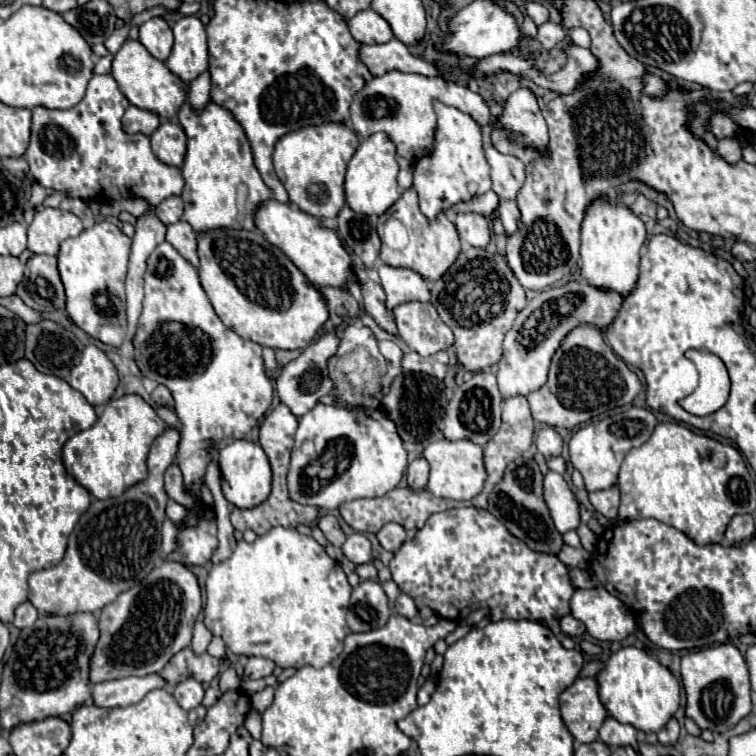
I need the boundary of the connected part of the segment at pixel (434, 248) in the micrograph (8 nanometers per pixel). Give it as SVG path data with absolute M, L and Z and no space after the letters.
M413 188L405 190L401 194L401 198L379 218L377 222L377 232L383 240L383 230L385 230L385 222L389 222L391 218L399 220L403 224L403 228L407 230L407 244L403 248L391 248L387 244L381 246L381 260L389 266L397 266L397 268L409 268L413 272L417 272L419 276L423 276L425 280L439 280L447 270L449 266L457 260L459 256L459 250L461 250L461 244L459 244L459 236L457 236L457 230L453 226L453 222L449 222L449 218L445 216L443 220L439 218L437 220L427 220L423 216L423 212L419 210L419 204L417 204L417 194Z

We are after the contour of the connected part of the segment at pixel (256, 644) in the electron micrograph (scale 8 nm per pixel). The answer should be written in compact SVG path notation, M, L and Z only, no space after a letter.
M273 526L251 544L241 540L231 558L211 566L205 590L207 604L203 622L209 632L223 638L225 646L237 656L271 658L281 668L303 668L307 664L323 668L341 654L343 640L351 632L345 622L351 596L345 572L327 556L325 548L317 544L315 538L299 534L293 528Z

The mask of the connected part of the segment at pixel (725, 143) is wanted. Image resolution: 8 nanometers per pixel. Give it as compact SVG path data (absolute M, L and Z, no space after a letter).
M735 138L719 140L715 152L717 152L725 162L729 162L729 164L737 164L737 162L743 158L743 152L741 152L741 146L739 146L739 140L735 140Z

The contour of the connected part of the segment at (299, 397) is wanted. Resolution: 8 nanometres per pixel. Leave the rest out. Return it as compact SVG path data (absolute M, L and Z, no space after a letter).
M329 330L325 332L321 338L317 338L313 344L309 344L295 360L291 360L289 364L285 364L281 368L281 374L277 378L277 396L279 400L289 406L289 410L295 414L295 416L303 416L307 414L317 402L321 396L327 396L331 392L335 392L335 384L333 380L329 378L329 370L327 370L327 362L331 356L335 356L337 352L337 346L339 346L339 336L337 336L337 330Z

